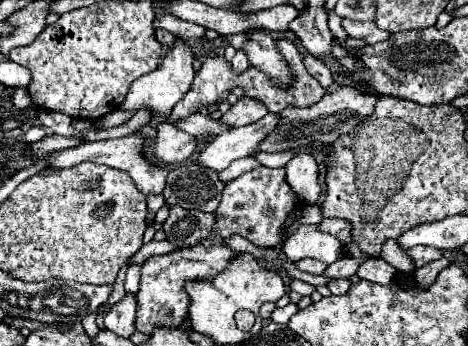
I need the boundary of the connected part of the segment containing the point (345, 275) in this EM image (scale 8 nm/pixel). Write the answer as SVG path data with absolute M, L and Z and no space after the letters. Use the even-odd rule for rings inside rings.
M342 257L332 265L328 266L323 276L329 278L349 279L355 275L358 267L366 261L367 258Z

